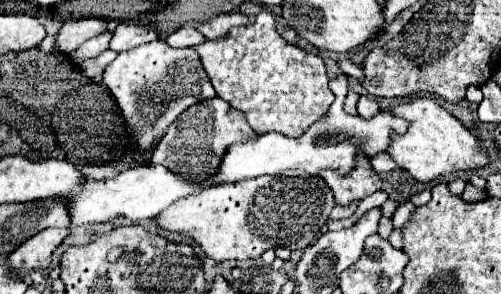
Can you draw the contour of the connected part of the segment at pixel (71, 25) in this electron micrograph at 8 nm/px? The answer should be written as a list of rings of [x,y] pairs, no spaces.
[[[71,19],[63,23],[57,39],[61,53],[73,53],[81,43],[87,39],[93,39],[101,33],[107,31],[107,21],[105,19]]]

